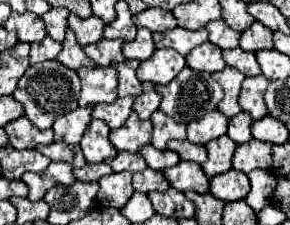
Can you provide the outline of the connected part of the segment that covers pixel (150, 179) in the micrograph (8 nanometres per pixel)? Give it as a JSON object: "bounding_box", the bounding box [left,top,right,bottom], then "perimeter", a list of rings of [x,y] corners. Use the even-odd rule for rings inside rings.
{"bounding_box":[132,168,170,194],"perimeter":[[[146,168],[140,174],[134,174],[132,184],[134,184],[134,190],[144,192],[144,194],[148,194],[152,190],[168,190],[170,188],[170,184],[164,178],[164,174],[156,172],[156,170],[150,170],[150,168]]]}

